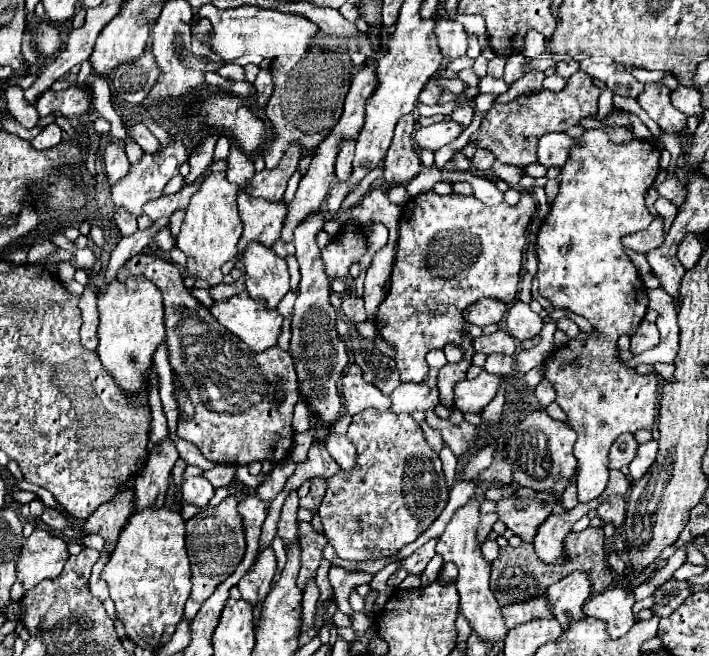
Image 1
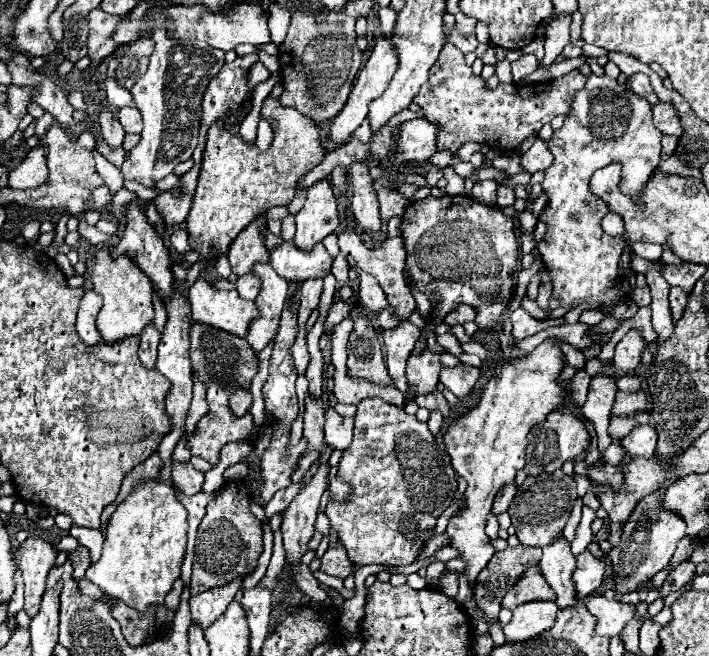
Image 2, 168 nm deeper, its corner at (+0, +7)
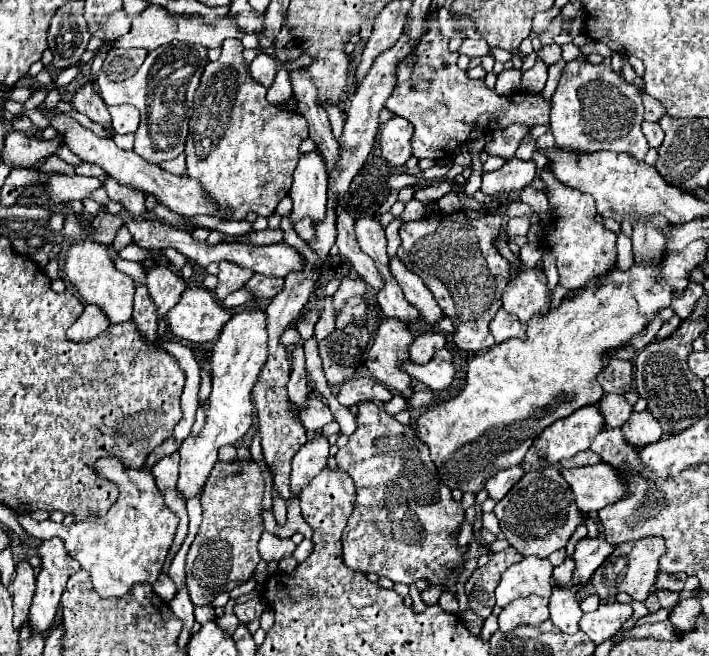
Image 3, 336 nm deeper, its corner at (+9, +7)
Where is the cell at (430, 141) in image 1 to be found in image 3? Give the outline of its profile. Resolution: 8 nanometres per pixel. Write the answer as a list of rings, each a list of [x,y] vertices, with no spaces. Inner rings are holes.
[[[393,116],[389,122],[381,126],[379,134],[381,156],[393,166],[405,166],[405,162],[413,156],[411,136],[413,136],[413,124],[405,118]]]

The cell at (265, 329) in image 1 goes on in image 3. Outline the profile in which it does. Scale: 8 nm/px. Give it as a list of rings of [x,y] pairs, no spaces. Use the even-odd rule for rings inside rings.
[[[203,286],[187,288],[179,304],[169,312],[169,332],[193,344],[217,340],[231,310],[223,308],[217,298]]]

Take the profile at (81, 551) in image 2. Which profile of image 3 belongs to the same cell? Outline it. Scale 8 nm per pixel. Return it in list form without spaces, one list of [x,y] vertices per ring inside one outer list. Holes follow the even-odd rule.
[[[61,538],[43,540],[43,544],[41,544],[41,548],[39,548],[37,554],[43,558],[43,570],[37,576],[37,590],[35,590],[31,612],[29,612],[29,626],[31,626],[33,634],[45,634],[53,626],[57,608],[61,604],[61,594],[63,594],[63,588],[65,588],[69,576],[73,576],[75,572],[79,572],[81,566],[79,566],[79,562],[75,558],[69,556],[69,552],[65,550]]]

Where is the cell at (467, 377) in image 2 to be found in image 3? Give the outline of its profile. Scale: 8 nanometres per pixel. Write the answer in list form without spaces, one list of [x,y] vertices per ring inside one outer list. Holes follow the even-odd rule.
[[[431,360],[425,366],[415,366],[407,362],[405,372],[409,372],[413,378],[427,384],[431,390],[445,390],[451,386],[455,378],[455,366],[445,360]]]

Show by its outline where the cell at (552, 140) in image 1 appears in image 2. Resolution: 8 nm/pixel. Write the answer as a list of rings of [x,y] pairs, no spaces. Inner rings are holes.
[[[538,138],[538,140],[534,142],[534,146],[532,146],[528,152],[522,154],[520,166],[522,166],[524,172],[534,174],[534,172],[538,172],[538,170],[546,170],[546,168],[552,164],[552,160],[554,160],[554,156],[552,156],[552,152],[548,150],[546,142]]]

